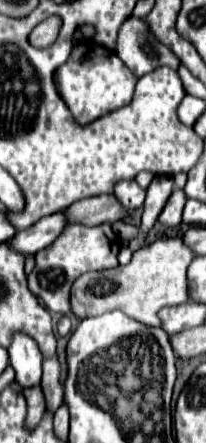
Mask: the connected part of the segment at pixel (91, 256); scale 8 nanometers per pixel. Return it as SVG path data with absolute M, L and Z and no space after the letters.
M70 224L68 230L64 230L64 234L60 234L60 238L48 246L48 250L40 250L40 254L36 254L36 266L32 270L32 274L28 276L28 286L32 290L34 296L38 296L44 306L50 312L58 312L58 314L68 314L70 308L70 288L76 282L78 276L90 272L90 270L106 270L106 268L116 268L118 266L118 254L120 246L116 242L114 234L106 234L106 226L84 226L84 224Z

